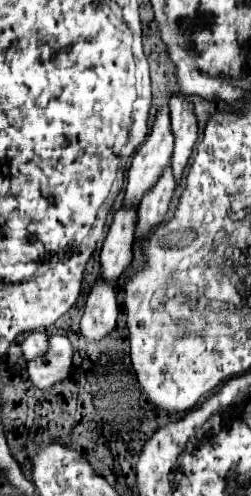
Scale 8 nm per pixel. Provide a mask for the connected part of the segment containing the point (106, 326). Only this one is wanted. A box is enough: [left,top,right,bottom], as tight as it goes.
[80,276,118,342]

